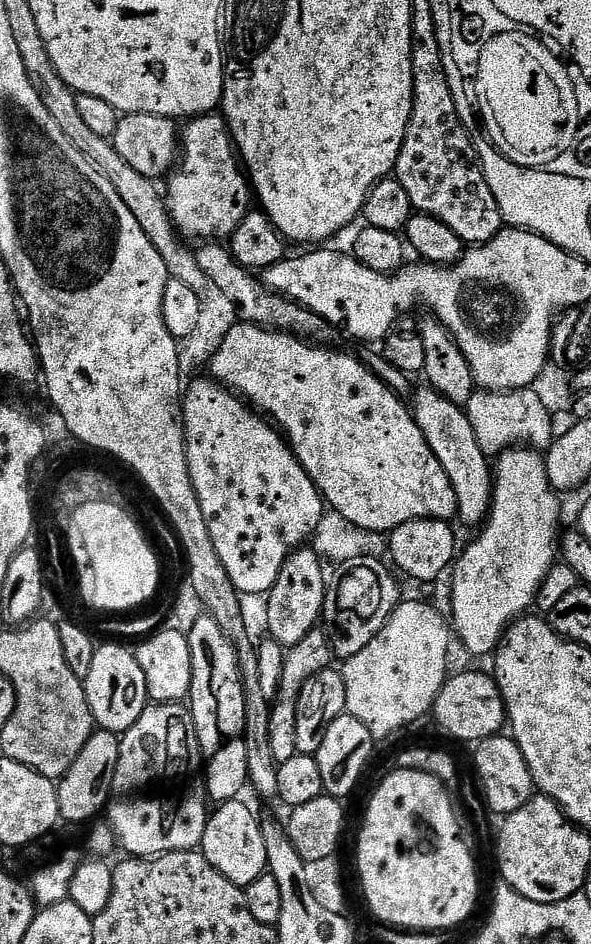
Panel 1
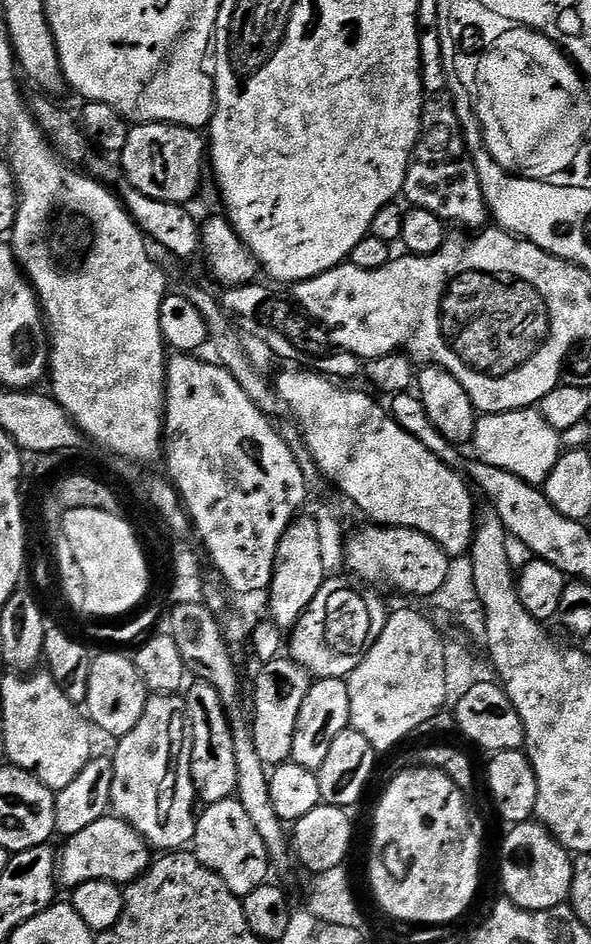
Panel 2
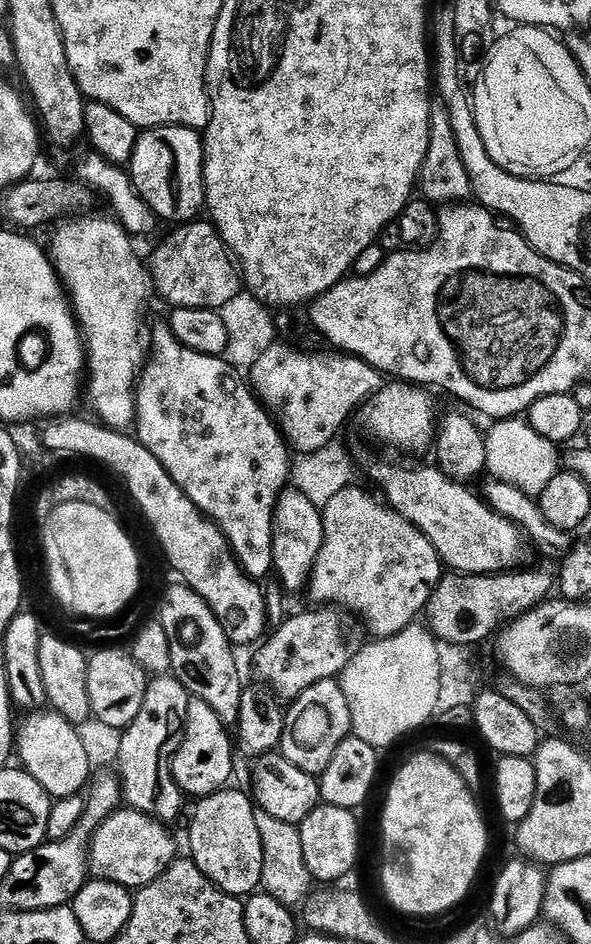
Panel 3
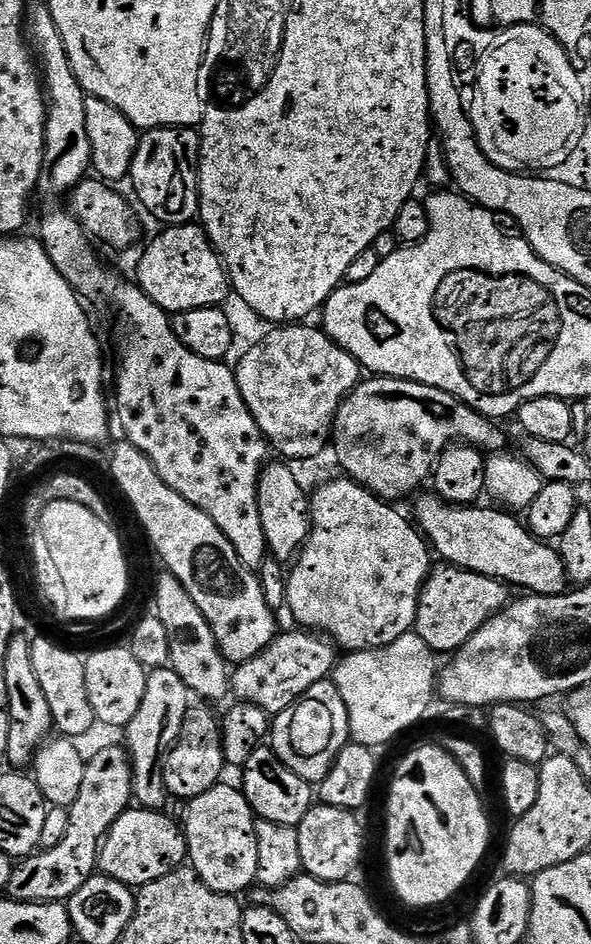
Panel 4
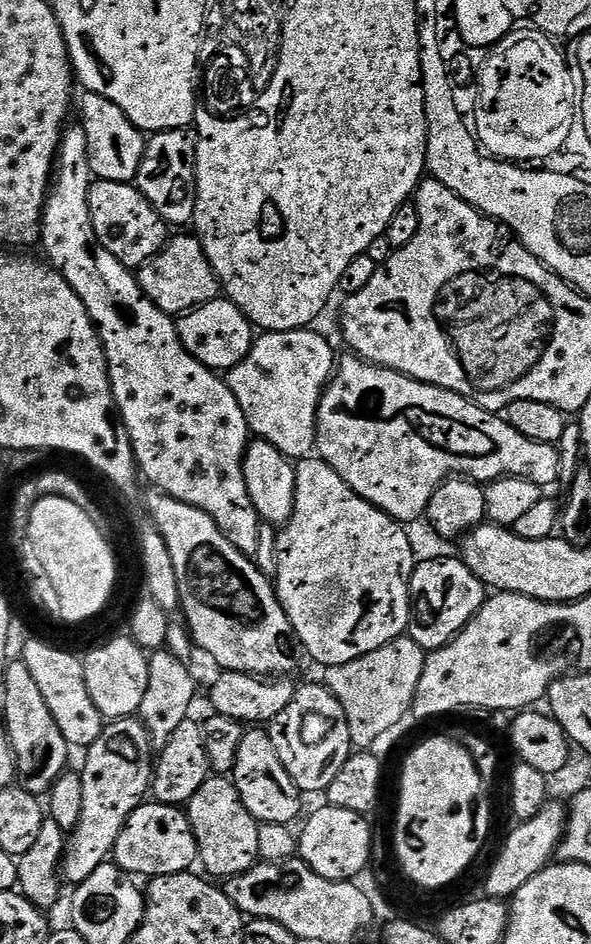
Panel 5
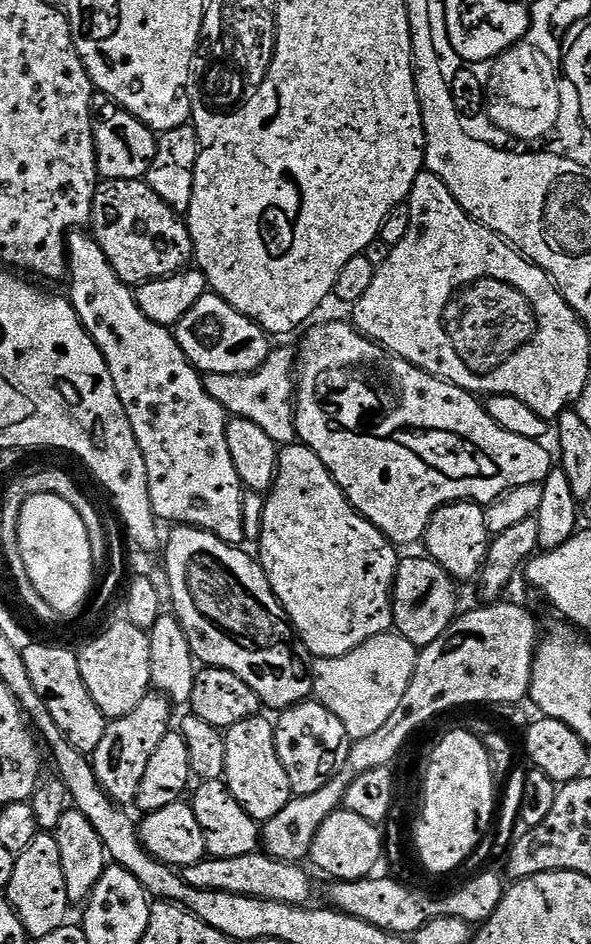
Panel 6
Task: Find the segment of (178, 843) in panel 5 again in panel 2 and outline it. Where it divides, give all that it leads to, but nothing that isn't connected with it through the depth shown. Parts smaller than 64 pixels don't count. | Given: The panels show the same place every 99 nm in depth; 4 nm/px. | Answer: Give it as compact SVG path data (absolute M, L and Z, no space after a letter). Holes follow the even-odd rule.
M114 814L86 826L86 830L78 830L78 834L67 837L63 843L64 853L61 851L58 856L58 880L68 890L91 880L109 880L112 884L127 886L143 876L154 860L142 833Z

